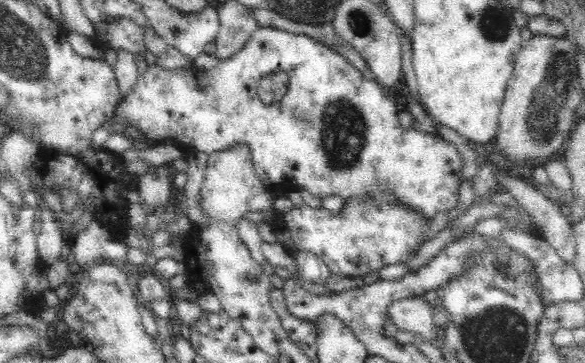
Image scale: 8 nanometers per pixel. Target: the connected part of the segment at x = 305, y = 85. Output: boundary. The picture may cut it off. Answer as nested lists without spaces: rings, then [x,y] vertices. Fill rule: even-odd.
[[[265,27],[255,29],[255,32],[251,34],[251,38],[247,40],[245,46],[239,52],[219,60],[218,64],[211,70],[202,70],[194,65],[171,70],[171,68],[163,68],[163,66],[159,66],[159,64],[150,60],[147,70],[145,72],[137,72],[134,83],[116,104],[113,117],[119,118],[119,122],[127,122],[129,126],[138,130],[147,140],[157,141],[171,136],[171,138],[183,143],[191,152],[201,151],[209,154],[219,149],[227,148],[235,144],[235,142],[247,142],[251,147],[251,151],[253,151],[255,171],[259,173],[259,177],[262,178],[266,185],[275,185],[275,182],[281,182],[277,176],[283,174],[285,181],[287,178],[291,182],[299,180],[299,186],[301,186],[302,190],[319,197],[321,200],[329,198],[329,196],[339,196],[339,198],[343,198],[345,203],[351,202],[351,200],[358,200],[362,204],[367,204],[367,202],[381,204],[385,198],[392,198],[392,202],[398,204],[400,208],[408,208],[418,218],[431,221],[439,212],[451,210],[456,205],[459,190],[458,180],[462,167],[461,155],[453,144],[443,143],[443,141],[414,130],[412,127],[409,130],[405,130],[397,116],[395,103],[386,93],[386,90],[373,79],[367,78],[367,75],[363,75],[363,72],[355,67],[353,63],[349,63],[341,53],[306,34],[290,33],[273,27]],[[275,72],[285,72],[288,76],[286,94],[281,101],[273,101],[273,104],[265,105],[258,97],[258,80],[269,74],[275,74]]]

